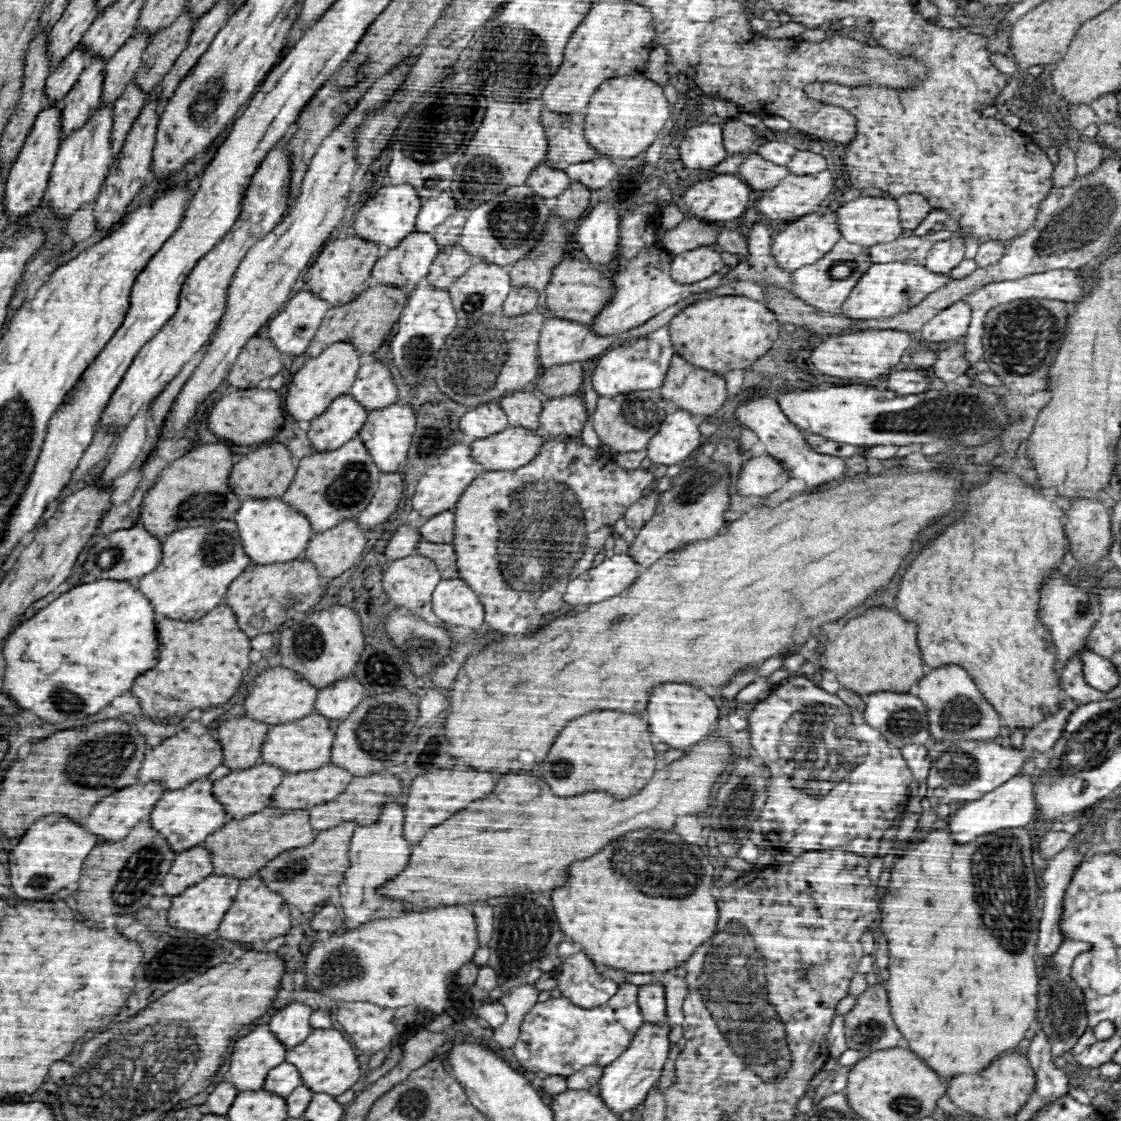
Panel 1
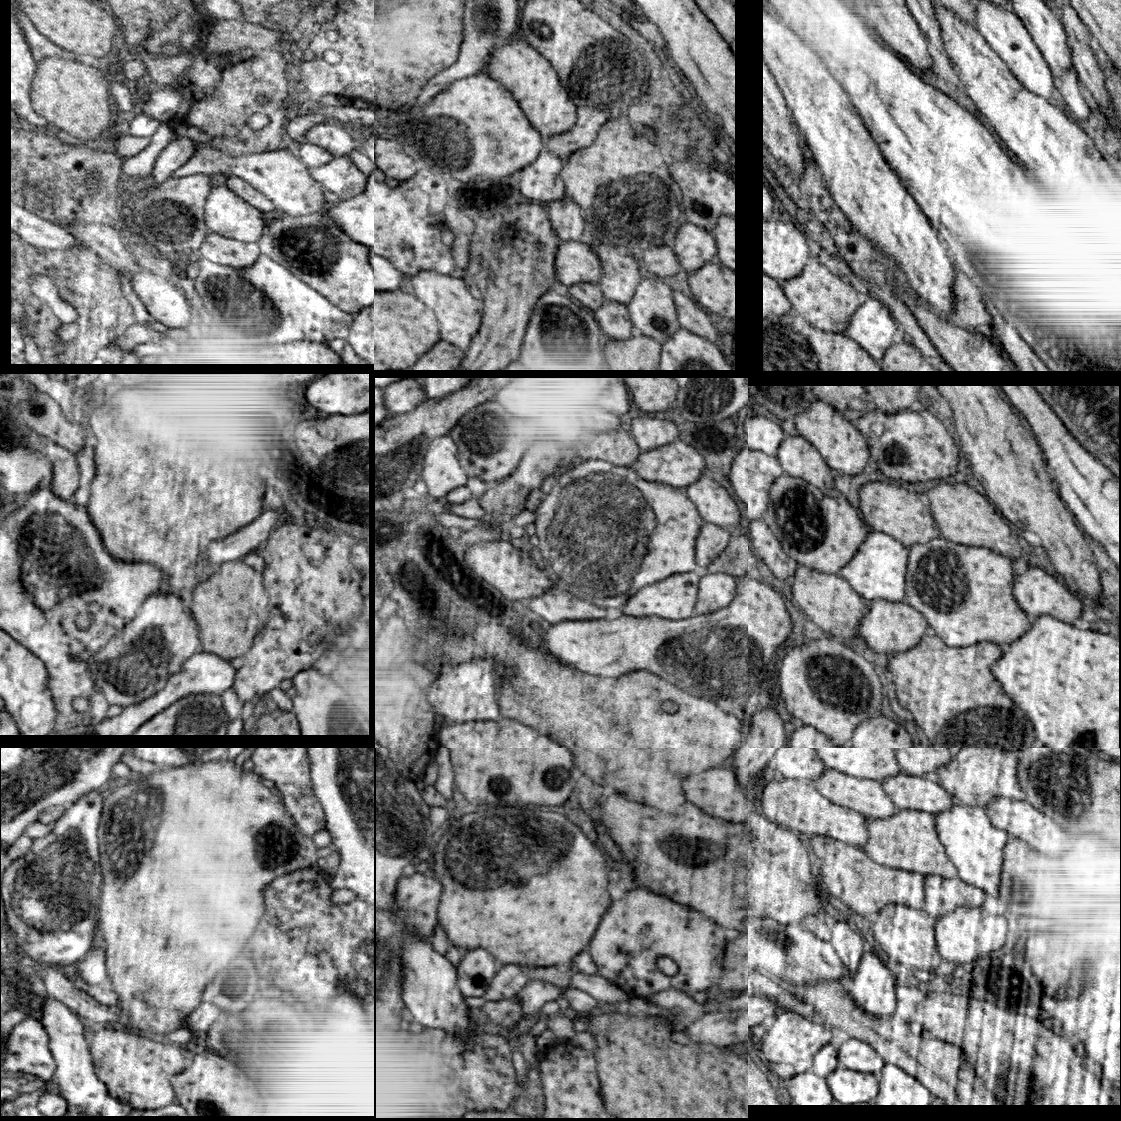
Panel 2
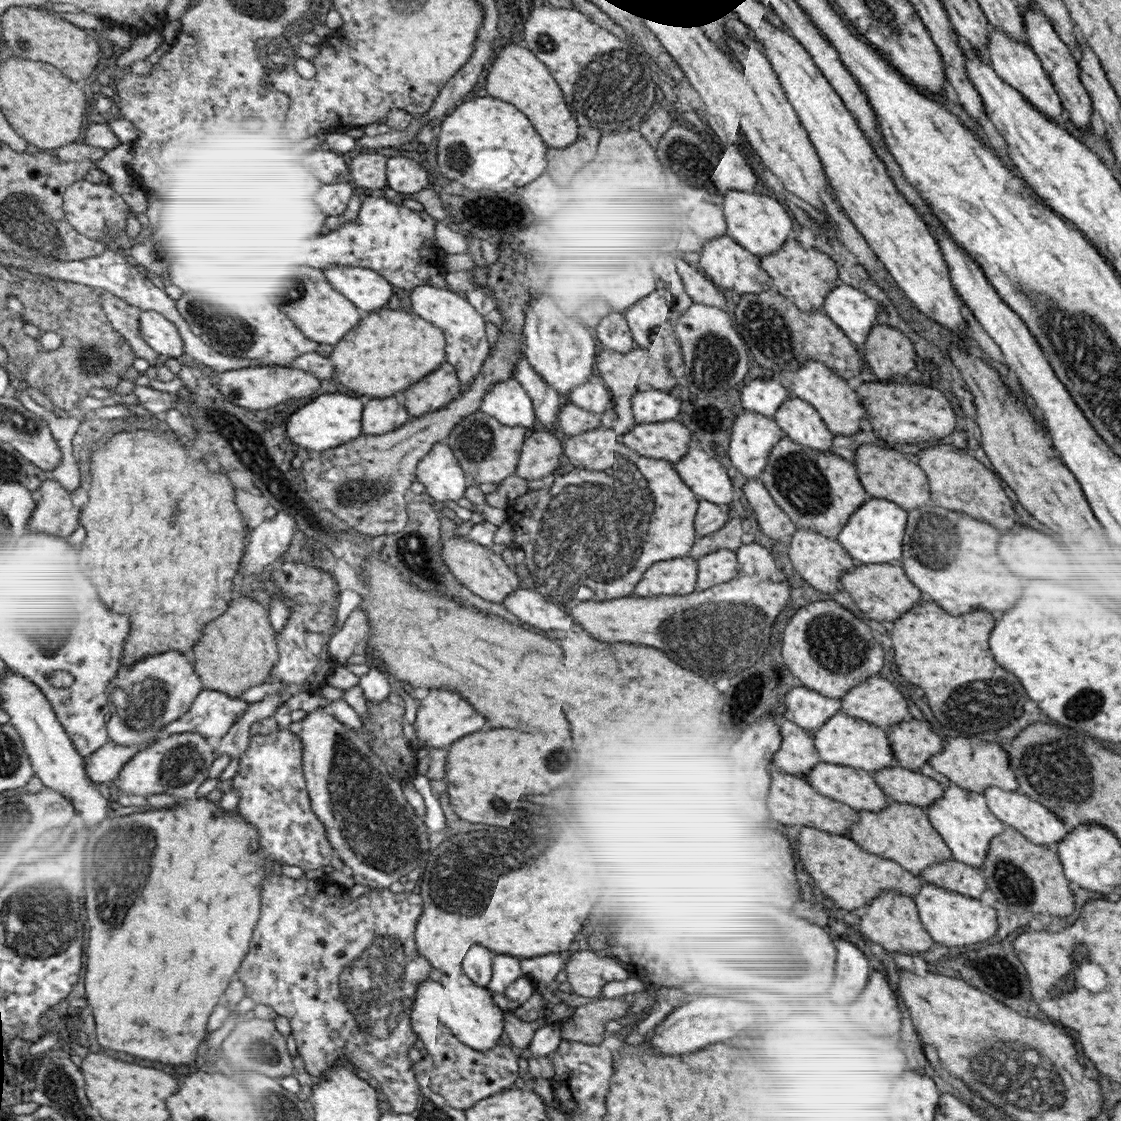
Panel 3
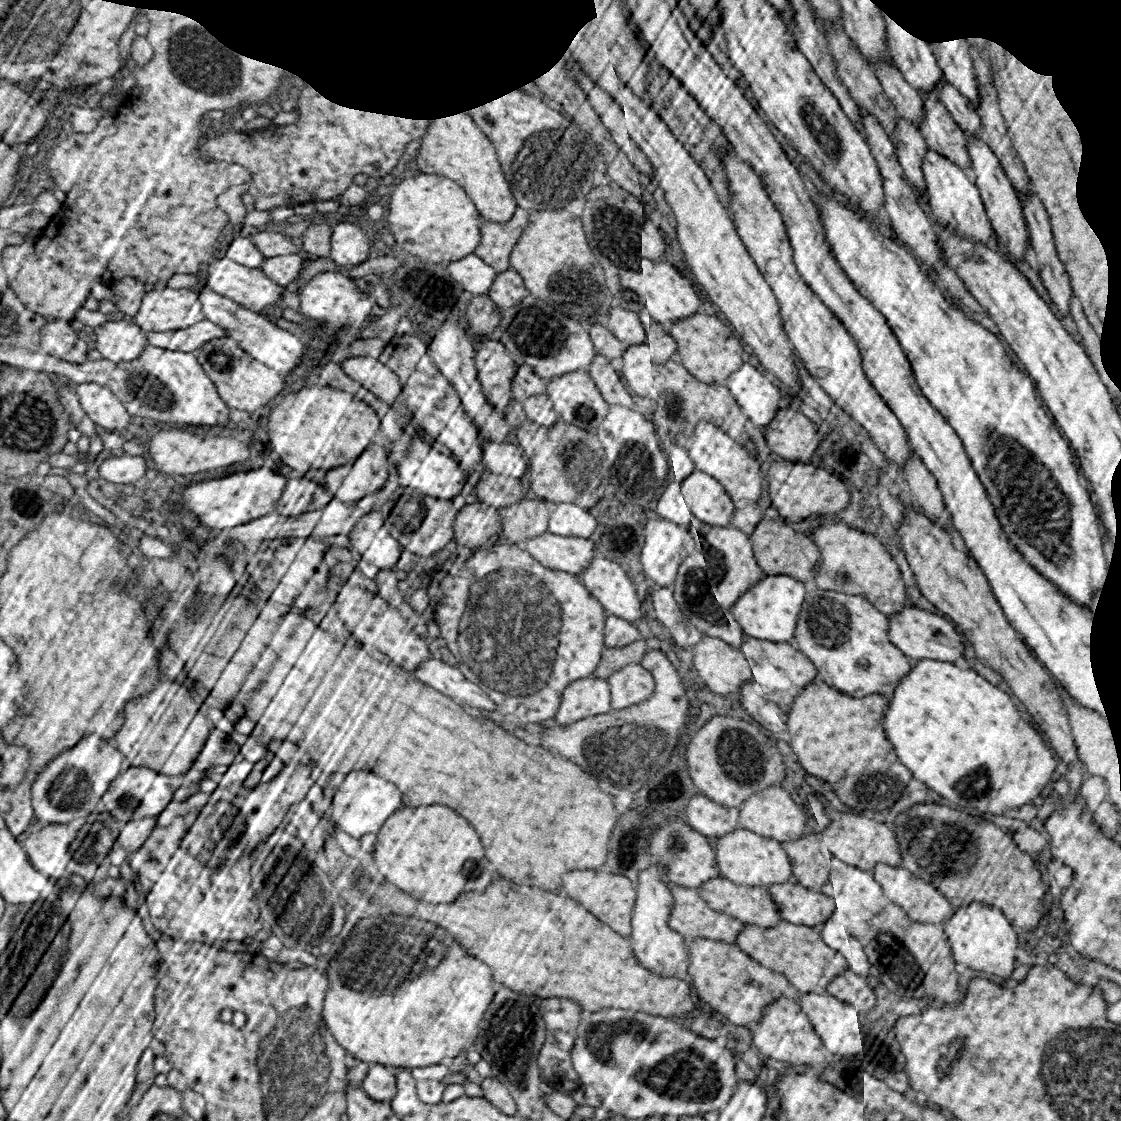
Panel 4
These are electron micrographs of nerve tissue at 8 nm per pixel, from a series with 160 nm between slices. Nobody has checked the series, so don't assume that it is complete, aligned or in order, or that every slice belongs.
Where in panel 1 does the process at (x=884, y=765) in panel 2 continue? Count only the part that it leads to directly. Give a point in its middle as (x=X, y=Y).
(x=304, y=746)

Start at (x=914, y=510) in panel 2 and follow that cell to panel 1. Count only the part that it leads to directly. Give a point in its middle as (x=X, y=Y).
(x=267, y=473)

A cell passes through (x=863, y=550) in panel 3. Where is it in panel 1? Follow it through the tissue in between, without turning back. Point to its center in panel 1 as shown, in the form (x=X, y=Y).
(x=271, y=532)

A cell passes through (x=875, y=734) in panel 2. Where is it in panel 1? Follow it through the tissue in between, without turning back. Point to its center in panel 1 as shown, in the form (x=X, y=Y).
(x=280, y=696)

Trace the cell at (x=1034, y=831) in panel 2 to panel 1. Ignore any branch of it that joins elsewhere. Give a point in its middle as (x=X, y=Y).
(x=113, y=819)

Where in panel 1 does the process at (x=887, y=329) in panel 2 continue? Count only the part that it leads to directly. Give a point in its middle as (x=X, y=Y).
(x=293, y=331)

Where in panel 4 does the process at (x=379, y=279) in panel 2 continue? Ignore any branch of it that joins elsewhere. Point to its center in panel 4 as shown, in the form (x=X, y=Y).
(x=268, y=344)

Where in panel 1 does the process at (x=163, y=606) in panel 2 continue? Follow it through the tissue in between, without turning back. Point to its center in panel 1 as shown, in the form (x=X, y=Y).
(x=954, y=710)

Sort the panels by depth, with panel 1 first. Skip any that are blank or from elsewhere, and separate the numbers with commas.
1, 4, 3, 2

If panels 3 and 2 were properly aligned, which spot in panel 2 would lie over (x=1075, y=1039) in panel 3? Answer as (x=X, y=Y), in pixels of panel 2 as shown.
(x=1068, y=1038)

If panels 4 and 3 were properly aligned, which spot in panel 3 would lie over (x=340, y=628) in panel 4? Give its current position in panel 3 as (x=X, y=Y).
(x=412, y=551)

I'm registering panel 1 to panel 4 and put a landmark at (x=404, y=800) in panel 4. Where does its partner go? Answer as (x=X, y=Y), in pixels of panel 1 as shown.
(x=634, y=705)

